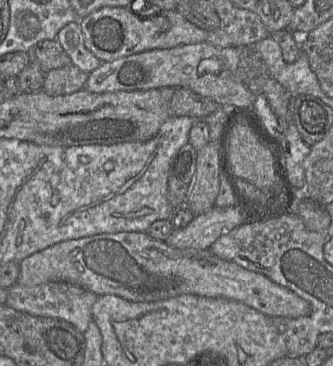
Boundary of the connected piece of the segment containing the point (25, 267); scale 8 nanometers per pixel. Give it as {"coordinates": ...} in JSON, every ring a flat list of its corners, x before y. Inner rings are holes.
{"coordinates":[[145,232,103,233,80,239,66,240,25,258,20,263,16,284,37,286,52,281,77,285,98,296,112,294,132,302,157,302,184,294,240,301,271,317,299,318,312,312,310,303,290,289,267,276,250,271,240,265,223,260,209,249,178,249,164,241,149,237]]}

